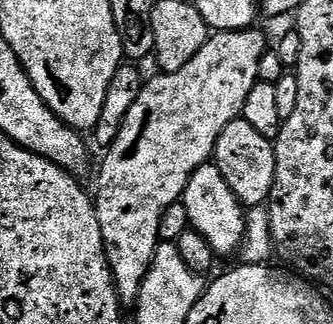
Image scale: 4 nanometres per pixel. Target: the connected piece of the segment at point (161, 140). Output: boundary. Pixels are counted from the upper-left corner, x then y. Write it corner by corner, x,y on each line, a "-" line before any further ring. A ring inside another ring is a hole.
258,27
211,32
210,37
204,43
204,47
200,47
200,51
196,51
196,55
192,55
192,59
188,59
188,63
184,63
184,67
180,67
180,71
172,71
171,73
159,72
157,74
158,77
152,78
151,81
149,78
143,84
140,91
140,99
136,99
136,103
132,103
132,111
128,111
128,119
124,119
124,123
120,127
120,135
116,135
116,139
105,150
106,158
103,159
102,170
98,173
98,194
95,192
92,200
96,215
100,219
100,235
104,239
106,258
110,264
110,274
114,276
114,290
118,293
119,302
123,306
137,306
142,280
148,275
150,264
160,244
158,239
160,235
160,219
164,215
164,211
168,211
168,207
181,202
182,193
188,187
188,179
192,179
194,172
213,158
216,143
220,139
222,132
228,127
228,123
241,118
244,111
244,103
248,100
248,94
252,92
252,87
258,82
260,59
266,52
268,52
266,37
258,30

